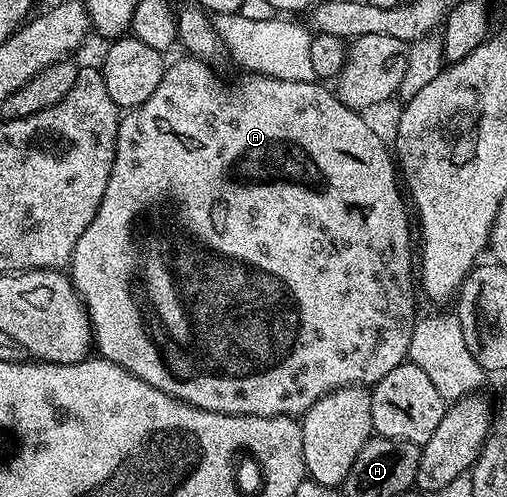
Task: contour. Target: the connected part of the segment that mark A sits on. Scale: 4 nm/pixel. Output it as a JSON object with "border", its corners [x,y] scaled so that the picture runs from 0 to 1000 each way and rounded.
{"border":[[[365,111],[365,113],[359,113],[359,117],[361,117],[361,119],[359,119],[359,123],[349,123],[349,125],[345,125],[345,127],[343,127],[343,131],[341,131],[341,125],[339,125],[339,129],[335,129],[335,131],[333,131],[333,133],[331,133],[331,137],[327,137],[327,141],[325,141],[325,149],[323,149],[323,151],[321,151],[321,159],[320,159],[320,161],[318,161],[318,165],[316,165],[316,167],[314,167],[314,175],[306,175],[306,183],[304,183],[304,185],[302,185],[302,189],[300,189],[300,191],[298,191],[298,199],[290,199],[290,201],[288,201],[288,203],[286,203],[286,205],[284,205],[284,207],[280,207],[280,209],[278,209],[278,211],[272,211],[272,213],[270,213],[270,217],[266,217],[266,219],[256,219],[256,221],[252,221],[252,225],[249,225],[249,227],[247,227],[247,229],[245,229],[245,233],[241,233],[241,237],[239,237],[239,254],[237,254],[237,256],[235,256],[235,264],[233,264],[233,266],[231,266],[231,310],[229,310],[229,312],[227,312],[227,320],[225,320],[225,322],[223,322],[223,334],[221,334],[221,336],[219,336],[219,360],[211,360],[211,384],[209,384],[209,386],[207,386],[207,390],[205,390],[205,392],[203,392],[203,408],[195,408],[195,425],[187,425],[187,441],[179,441],[179,449],[178,449],[178,451],[176,451],[176,455],[174,455],[174,457],[172,457],[172,465],[164,465],[164,473],[156,473],[156,489],[148,489],[148,505],[146,505],[146,507],[144,507],[144,519],[140,519],[140,523],[138,523],[138,525],[136,525],[136,531],[134,531],[134,535],[132,535],[132,549],[134,549],[134,555],[136,555],[136,557],[138,557],[138,559],[140,559],[140,563],[142,563],[142,567],[144,567],[144,573],[146,573],[146,575],[148,575],[148,579],[150,579],[150,581],[152,581],[152,592],[154,592],[154,594],[158,594],[158,596],[160,596],[160,602],[162,602],[162,606],[166,606],[166,608],[168,608],[168,618],[170,618],[170,622],[174,622],[174,624],[176,624],[176,648],[178,648],[178,650],[179,650],[179,652],[181,652],[181,654],[183,654],[183,692],[185,692],[185,696],[187,696],[187,702],[189,702],[189,708],[191,708],[191,710],[193,710],[193,712],[197,712],[197,716],[201,716],[201,718],[209,718],[209,722],[211,722],[211,724],[213,724],[213,726],[217,726],[217,728],[219,728],[219,730],[227,730],[227,732],[229,732],[229,734],[241,734],[241,738],[245,738],[245,740],[247,740],[247,742],[249,742],[249,744],[250,744],[250,746],[258,746],[258,755],[266,755],[266,757],[268,757],[268,759],[272,759],[272,761],[274,761],[274,763],[282,763],[282,771],[298,771],[298,779],[306,779],[306,781],[308,781],[308,783],[312,783],[312,785],[314,785],[314,787],[321,787],[321,789],[323,789],[323,791],[327,791],[327,793],[329,793],[329,795],[337,795],[337,797],[339,797],[339,799],[351,799],[351,801],[353,801],[353,803],[355,803],[355,807],[365,807],[365,809],[369,809],[369,811],[371,811],[371,813],[373,813],[373,815],[383,815],[383,817],[385,817],[385,819],[393,819],[393,821],[394,821],[394,823],[406,823],[406,825],[408,825],[408,827],[424,827],[424,829],[426,829],[426,831],[446,831],[446,833],[448,833],[448,835],[511,835],[511,837],[513,837],[513,839],[582,839],[582,841],[592,841],[592,839],[594,839],[594,837],[596,837],[596,835],[600,835],[600,831],[602,831],[602,829],[604,829],[604,827],[607,827],[607,823],[609,823],[609,821],[611,821],[611,819],[613,819],[613,817],[617,817],[617,815],[619,815],[619,811],[621,811],[621,809],[625,809],[625,807],[627,807],[627,803],[629,803],[629,801],[633,801],[633,799],[635,799],[635,797],[637,797],[637,795],[645,795],[645,793],[647,793],[647,791],[651,791],[651,789],[653,789],[653,785],[657,785],[657,783],[677,783],[677,781],[682,781],[682,779],[734,779],[734,777],[738,777],[738,775],[742,775],[742,773],[744,773],[744,767],[746,767],[746,765],[748,765],[748,763],[755,763],[755,755],[763,755],[763,746],[779,746],[779,738],[787,738],[787,736],[789,736],[789,734],[797,734],[797,732],[801,732],[801,726],[803,726],[803,720],[805,720],[805,716],[807,716],[807,692],[809,692],[809,690],[811,690],[811,674],[813,674],[813,672],[815,672],[815,656],[817,656],[817,654],[821,654],[821,652],[822,652],[822,648],[824,648],[824,644],[826,644],[826,628],[824,628],[824,630],[822,630],[822,606],[821,606],[821,602],[819,602],[819,600],[815,600],[815,573],[817,573],[817,581],[819,581],[819,485],[817,485],[817,479],[815,479],[815,485],[813,485],[813,481],[811,481],[811,479],[807,479],[807,437],[809,437],[809,445],[811,445],[811,429],[809,429],[809,423],[807,423],[807,421],[805,421],[805,419],[803,419],[803,412],[801,412],[801,421],[803,421],[803,423],[799,423],[799,412],[797,412],[797,408],[795,408],[795,406],[791,406],[791,388],[793,388],[793,396],[795,396],[795,380],[793,380],[793,374],[791,374],[791,372],[789,372],[789,370],[787,370],[787,340],[785,340],[785,334],[783,334],[783,332],[781,332],[781,330],[779,330],[779,316],[777,316],[777,310],[775,310],[775,308],[773,308],[773,306],[771,306],[771,300],[769,300],[769,294],[767,294],[767,300],[765,300],[765,296],[763,296],[763,294],[759,294],[759,292],[757,292],[757,288],[755,288],[755,286],[751,286],[751,276],[750,276],[750,272],[748,272],[748,270],[744,270],[744,268],[742,268],[742,264],[740,264],[740,262],[736,262],[736,260],[734,260],[734,256],[732,256],[732,254],[728,254],[728,252],[726,252],[726,247],[724,247],[724,245],[720,245],[720,243],[718,243],[718,239],[716,239],[716,237],[712,237],[712,235],[718,235],[718,233],[714,233],[714,229],[712,229],[712,227],[710,227],[710,225],[706,225],[706,221],[700,221],[700,219],[694,219],[694,217],[692,217],[692,215],[684,215],[684,213],[682,213],[682,211],[680,211],[680,209],[677,209],[677,207],[675,207],[675,203],[673,203],[673,201],[671,201],[671,199],[669,199],[669,197],[665,197],[665,191],[663,191],[663,185],[659,185],[659,181],[657,181],[657,179],[655,179],[655,177],[649,177],[649,175],[643,175],[643,173],[641,173],[641,171],[639,171],[639,169],[633,169],[633,167],[627,167],[627,165],[625,165],[625,163],[568,163],[568,161],[566,161],[566,159],[542,159],[542,157],[540,157],[540,155],[523,155],[523,153],[521,153],[521,151],[517,151],[517,147],[503,147],[503,149],[497,149],[497,151],[483,151],[483,157],[479,157],[479,159],[477,159],[477,163],[475,163],[475,173],[471,173],[471,175],[469,175],[469,179],[458,179],[458,175],[456,175],[456,173],[452,173],[452,171],[450,171],[450,167],[448,167],[448,165],[444,165],[444,163],[434,163],[434,159],[432,159],[432,157],[428,157],[428,155],[426,155],[426,151],[424,151],[424,149],[420,149],[420,147],[418,147],[418,143],[416,143],[416,141],[412,141],[412,131],[414,131],[414,125],[412,125],[412,123],[410,123],[410,121],[404,121],[404,119],[398,119],[398,117],[393,117],[393,115],[385,115],[385,113],[379,113],[379,111]]]}

